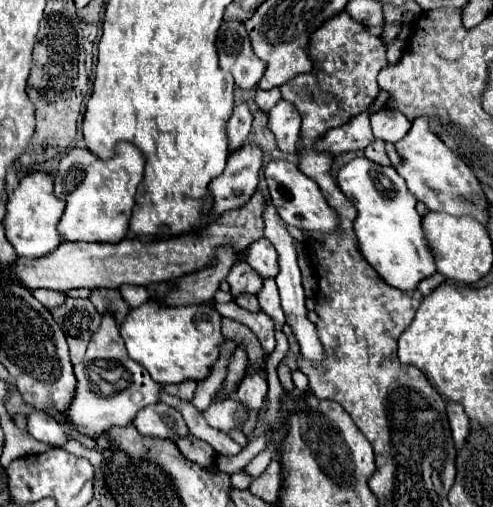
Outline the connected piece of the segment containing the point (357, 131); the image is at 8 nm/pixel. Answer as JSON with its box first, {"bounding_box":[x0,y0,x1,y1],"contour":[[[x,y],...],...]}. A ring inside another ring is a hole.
{"bounding_box":[314,99,375,155],"contour":[[[375,99],[366,111],[352,117],[348,123],[340,125],[336,129],[330,129],[326,135],[322,135],[314,143],[316,149],[332,153],[332,155],[340,155],[340,153],[346,153],[346,151],[364,149],[368,143],[372,143],[374,135],[370,131],[370,116],[374,102]]]}

